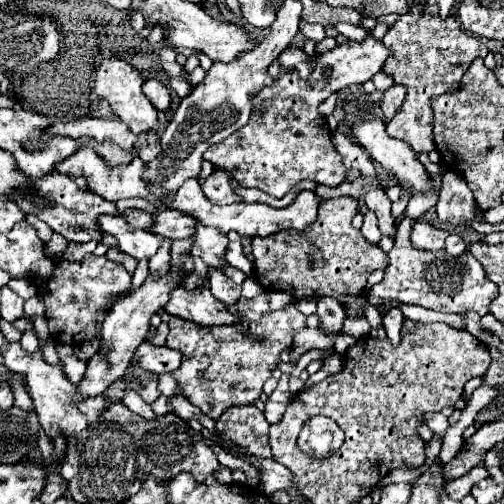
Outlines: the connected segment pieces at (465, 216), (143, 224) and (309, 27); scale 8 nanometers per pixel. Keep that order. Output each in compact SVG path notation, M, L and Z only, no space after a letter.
M446 171L436 203L438 219L446 225L466 225L474 221L476 207L478 205L466 181L456 171Z
M128 209L124 213L124 217L132 227L138 227L138 229L144 229L144 231L150 231L150 225L154 223L154 215L140 211L140 209Z
M301 20L299 24L299 30L300 32L302 31L303 35L307 39L311 39L316 43L322 41L327 37L324 27L319 24L304 23Z

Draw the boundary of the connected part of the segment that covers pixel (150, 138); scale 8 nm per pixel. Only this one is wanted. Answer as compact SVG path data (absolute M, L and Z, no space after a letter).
M140 133L138 135L138 141L136 141L136 151L138 151L138 157L146 163L154 161L160 153L160 141L156 135L152 133Z

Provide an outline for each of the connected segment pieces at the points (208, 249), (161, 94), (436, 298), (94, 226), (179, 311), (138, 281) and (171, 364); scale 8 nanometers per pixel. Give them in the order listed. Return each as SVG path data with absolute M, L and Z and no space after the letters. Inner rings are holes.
M196 225L196 233L192 235L192 255L198 255L204 259L206 265L218 267L224 259L224 249L226 249L226 235L222 235L218 229L206 227L206 225Z
M146 79L142 85L146 97L156 105L158 111L166 111L170 107L170 89L158 79Z
M402 219L396 231L394 247L388 253L388 269L380 283L370 289L368 301L378 305L384 299L396 299L400 303L414 303L442 313L464 313L474 309L478 315L488 313L490 301L496 297L496 285L486 279L482 265L466 251L458 257L448 255L446 251L418 251L410 243L412 219Z
M48 173L48 177L40 177L40 181L32 181L32 177L28 177L28 193L14 193L14 201L26 215L36 215L38 219L46 221L52 227L52 231L62 233L68 241L80 241L80 243L100 239L102 231L98 225L98 215L102 215L102 213L118 215L118 209L116 209L116 205L112 205L112 201L104 201L96 193L82 191L74 183L74 179L60 175L60 173ZM36 197L48 201L48 205L44 205L44 209L40 209L40 205L34 203Z
M178 285L176 289L172 289L172 297L168 305L164 305L164 311L196 321L198 325L230 325L242 321L244 331L248 331L248 323L242 317L228 313L226 305L214 299L208 287L188 291L186 287Z
M142 259L138 262L138 265L133 273L131 288L127 292L124 292L120 294L119 296L117 296L114 299L114 303L120 299L123 299L127 294L138 289L143 284L143 282L145 281L145 279L147 278L149 274L148 273L149 272L148 260L149 259Z
M148 341L138 345L136 353L132 355L132 361L140 361L140 367L152 373L168 373L180 365L182 353L176 349L170 349L166 345L158 347Z

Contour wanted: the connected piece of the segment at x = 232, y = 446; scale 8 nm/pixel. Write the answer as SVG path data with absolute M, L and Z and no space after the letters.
M254 405L226 409L216 421L218 443L226 451L234 455L244 455L252 463L258 463L258 459L272 459L268 429L270 423L264 419L264 413Z

